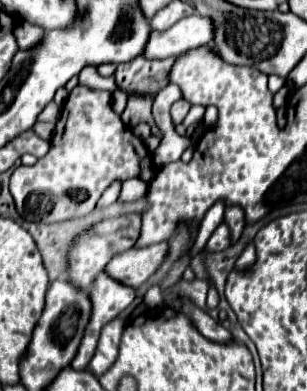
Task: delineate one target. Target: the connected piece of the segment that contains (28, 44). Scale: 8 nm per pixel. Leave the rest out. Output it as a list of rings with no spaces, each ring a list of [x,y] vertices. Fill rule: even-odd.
[[[20,21],[18,27],[16,27],[16,39],[18,39],[20,49],[22,49],[22,51],[28,51],[28,49],[34,49],[34,47],[42,45],[42,41],[44,41],[44,31],[42,31],[38,25]]]

